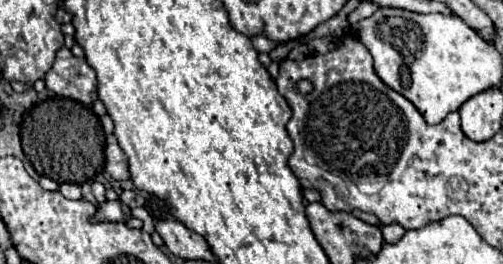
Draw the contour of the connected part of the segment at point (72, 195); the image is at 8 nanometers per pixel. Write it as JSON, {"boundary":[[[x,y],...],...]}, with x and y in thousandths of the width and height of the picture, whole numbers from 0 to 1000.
{"boundary":[[[119,697],[115,705],[115,727],[139,758],[155,758],[163,750],[163,727],[159,727],[159,705],[155,697]]]}

